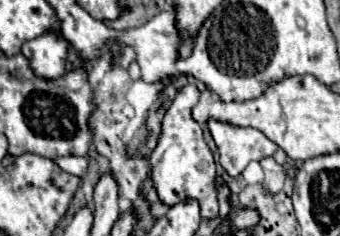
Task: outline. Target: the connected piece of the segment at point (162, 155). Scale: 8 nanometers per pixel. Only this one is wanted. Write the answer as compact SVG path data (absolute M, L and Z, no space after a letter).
M194 83L184 85L174 95L170 107L166 109L166 115L162 121L162 135L158 139L156 149L150 155L150 163L152 163L154 187L166 205L176 205L186 199L198 199L202 217L212 219L218 215L218 199L216 199L216 187L214 187L216 165L204 141L202 125L192 119L192 107L198 103L198 99L200 99L200 91Z

